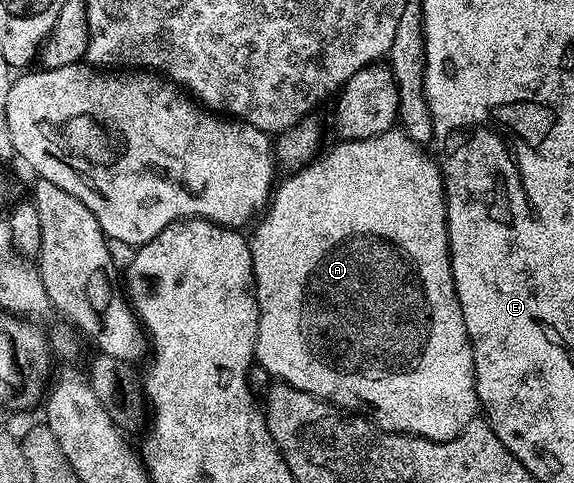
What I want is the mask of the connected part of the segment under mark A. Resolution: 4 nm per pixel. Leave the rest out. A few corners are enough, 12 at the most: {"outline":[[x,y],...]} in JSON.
{"outline":[[439,164],[275,186],[254,361],[385,433],[481,407]]}

